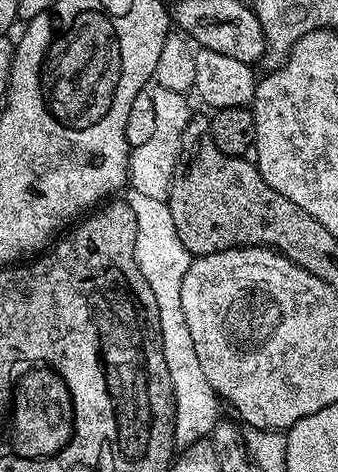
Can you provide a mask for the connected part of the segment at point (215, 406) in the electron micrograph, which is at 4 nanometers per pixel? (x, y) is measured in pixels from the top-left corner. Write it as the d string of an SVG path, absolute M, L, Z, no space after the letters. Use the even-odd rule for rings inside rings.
M128 191L125 199L133 210L137 222L135 239L137 266L141 274L145 274L145 282L149 282L153 298L157 298L165 366L173 382L175 443L179 446L197 444L201 440L199 432L210 433L220 419L221 401L216 396L213 386L209 386L209 378L205 378L205 373L201 370L201 361L197 358L193 337L185 323L185 310L181 306L181 282L189 270L193 257L189 250L185 250L185 246L181 246L181 238L177 238L177 226L173 226L173 214L169 214L166 200L149 198L146 194L137 194L133 191Z

